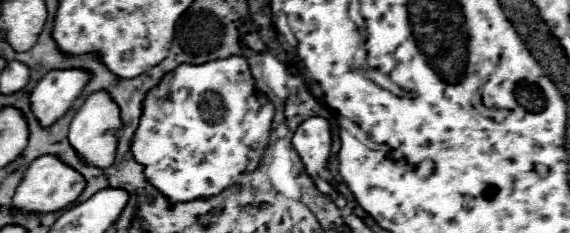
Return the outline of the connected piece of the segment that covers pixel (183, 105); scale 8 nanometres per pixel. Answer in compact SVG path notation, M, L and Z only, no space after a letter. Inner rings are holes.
M229 56L207 64L179 64L173 72L167 72L151 92L147 92L143 98L143 116L139 118L139 126L131 138L131 154L135 156L135 162L143 166L147 182L167 198L171 208L179 202L213 198L225 188L239 184L241 174L259 166L269 142L275 106L257 96L255 80L243 56Z

